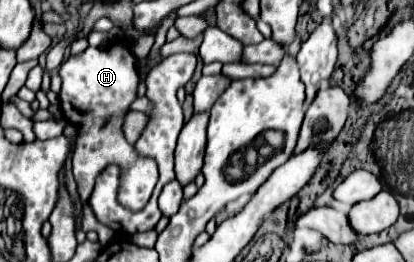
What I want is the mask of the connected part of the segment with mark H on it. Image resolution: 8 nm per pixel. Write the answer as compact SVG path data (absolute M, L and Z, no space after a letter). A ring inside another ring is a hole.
M125 41L111 45L107 51L87 47L83 53L71 55L67 61L63 61L59 67L59 75L63 79L63 87L59 93L61 111L67 111L67 121L77 125L79 129L73 155L73 177L77 181L77 193L81 201L87 203L97 175L107 165L117 165L124 173L131 175L127 185L121 177L119 203L133 211L143 209L151 197L159 173L155 160L137 155L134 146L123 135L125 115L129 113L131 103L137 99L139 71L135 55L125 45Z

